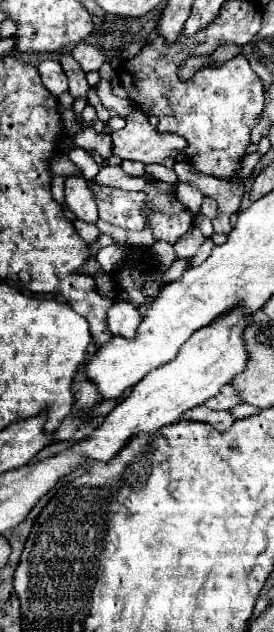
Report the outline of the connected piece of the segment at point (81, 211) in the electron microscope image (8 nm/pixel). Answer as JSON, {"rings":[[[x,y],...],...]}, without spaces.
{"rings":[[[85,177],[65,179],[65,201],[77,219],[85,223],[97,223],[97,205]]]}

